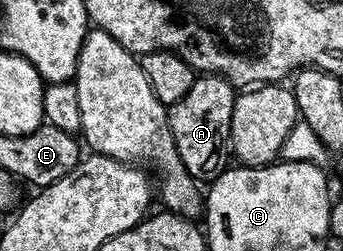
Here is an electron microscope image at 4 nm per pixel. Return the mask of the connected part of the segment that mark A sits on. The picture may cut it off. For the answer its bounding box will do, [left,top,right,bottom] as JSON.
[168,75,235,179]

